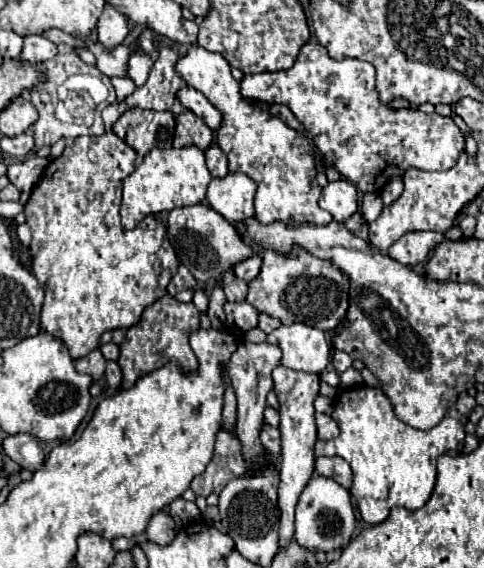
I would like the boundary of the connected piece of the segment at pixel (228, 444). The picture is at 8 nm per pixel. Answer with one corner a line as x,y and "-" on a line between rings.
220,430
216,440
216,452
210,464
206,466
204,474
196,476
190,484
196,496
210,496
220,494
228,480
236,476
244,476
248,472
248,464
240,454
240,442
234,432

